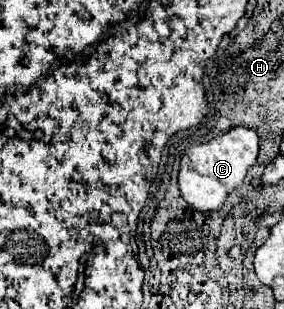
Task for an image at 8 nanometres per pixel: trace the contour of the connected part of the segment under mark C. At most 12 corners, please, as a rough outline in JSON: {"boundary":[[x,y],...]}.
{"boundary":[[237,126],[181,156],[179,190],[207,214],[243,184],[257,132]]}

